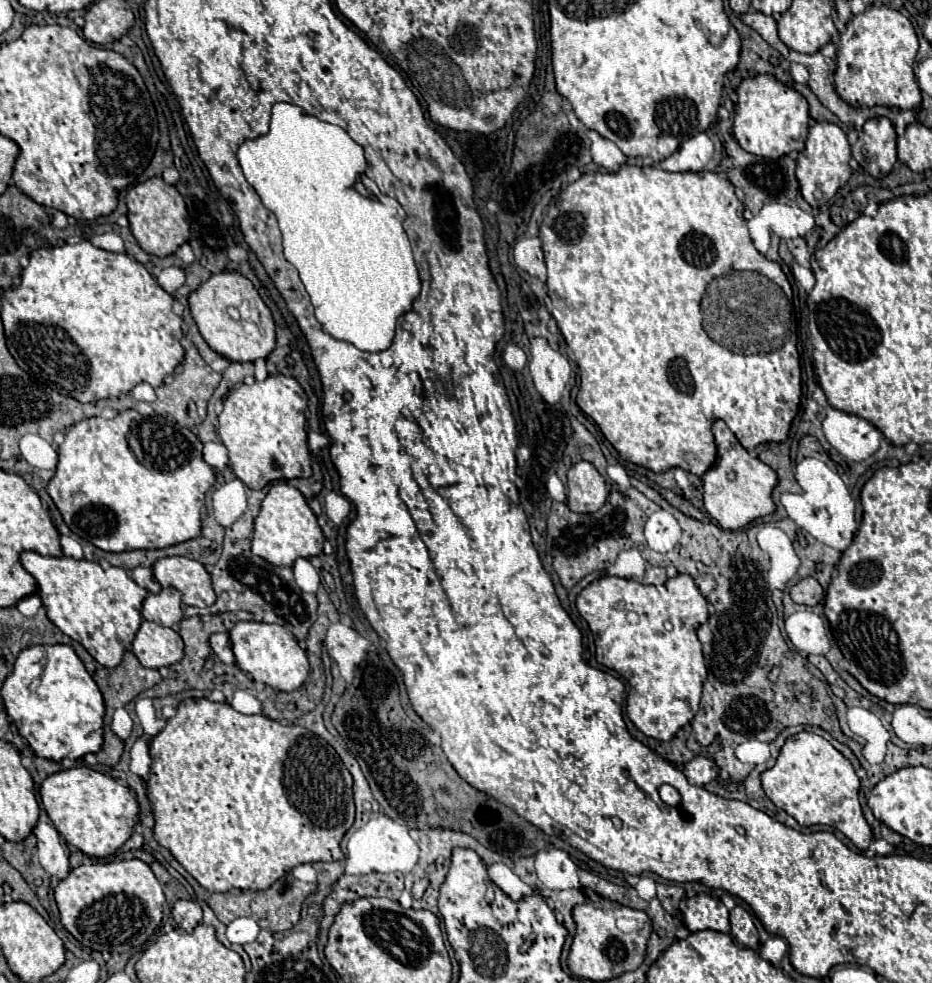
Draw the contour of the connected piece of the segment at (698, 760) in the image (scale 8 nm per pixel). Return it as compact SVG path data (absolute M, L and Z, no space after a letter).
M695 757L683 767L683 773L691 785L707 785L717 777L717 767L707 757Z

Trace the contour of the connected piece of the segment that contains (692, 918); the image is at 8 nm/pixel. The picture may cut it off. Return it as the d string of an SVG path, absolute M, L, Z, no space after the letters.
M695 895L687 899L687 909L683 913L685 927L689 931L719 931L729 933L729 911L711 895Z

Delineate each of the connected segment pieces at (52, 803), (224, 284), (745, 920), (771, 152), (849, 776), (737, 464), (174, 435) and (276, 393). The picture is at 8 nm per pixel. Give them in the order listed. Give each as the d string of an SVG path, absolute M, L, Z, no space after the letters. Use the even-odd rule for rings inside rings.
M73 767L53 773L43 779L39 795L59 835L89 857L115 853L131 837L133 825L137 823L137 799L125 785L97 769Z
M223 271L223 273L211 275L199 289L189 293L187 301L189 301L191 315L193 315L193 319L199 327L199 333L203 335L207 345L213 351L217 351L219 355L227 357L229 361L237 361L237 363L257 361L257 359L265 359L273 351L273 347L275 347L273 315L271 315L269 307L263 303L263 299L259 297L253 283L247 277L243 277L241 273ZM241 301L247 301L249 307L259 311L259 317L261 317L261 323L263 323L263 335L259 333L255 323L251 323L251 321L233 321L227 315L227 307L229 305L239 305Z
M739 905L731 909L731 935L735 937L737 943L751 947L751 949L759 949L759 937L757 937L757 929L753 925L753 919Z
M757 75L753 79L741 81L737 87L737 95L739 103L735 107L733 135L745 151L767 159L779 159L789 151L805 149L809 105L801 93L775 81L769 75Z
M799 731L791 737L787 737L785 745L779 751L779 757L775 765L767 771L761 773L761 783L765 789L765 795L783 811L787 811L801 827L811 827L811 825L831 825L839 829L847 839L851 839L859 849L867 849L869 843L873 841L873 833L869 823L863 817L863 809L859 803L859 777L853 769L853 765L823 737L807 731Z
M723 421L713 423L713 435L717 443L717 461L703 475L703 501L707 513L723 529L741 529L747 523L773 513L775 505L771 501L771 491L777 483L775 471L757 457L751 457Z
M127 409L117 413L115 419L103 419L103 417L87 417L81 419L79 423L75 423L67 433L65 433L65 441L63 445L59 445L59 463L55 469L55 475L51 477L51 481L47 483L47 493L51 495L51 499L55 501L59 513L63 515L63 521L67 523L67 527L77 533L79 537L87 539L89 543L93 543L95 547L103 549L110 553L121 553L125 551L133 551L133 549L161 549L161 547L169 547L175 543L183 543L187 539L193 539L201 533L201 509L203 509L203 501L205 501L205 493L207 489L215 483L215 471L213 467L209 467L203 461L203 453L201 453L203 445L201 441L187 429L177 425L175 421L169 421L161 415L153 415L153 417L143 417L139 411L135 409Z
M269 375L265 381L235 387L219 413L219 439L229 451L231 471L249 487L263 489L275 481L311 477L311 455L305 431L307 395L287 375Z

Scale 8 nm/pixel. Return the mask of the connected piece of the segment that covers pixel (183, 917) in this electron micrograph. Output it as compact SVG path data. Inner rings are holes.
M177 901L173 905L171 913L173 913L175 923L179 927L183 927L187 933L191 933L195 929L195 925L199 925L203 919L203 911L197 901Z

